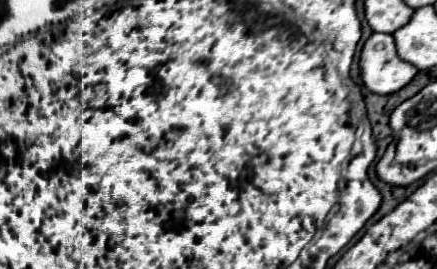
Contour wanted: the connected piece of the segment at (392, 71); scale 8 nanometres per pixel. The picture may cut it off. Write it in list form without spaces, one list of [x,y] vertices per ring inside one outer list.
[[[372,33],[360,53],[360,77],[368,91],[390,95],[402,89],[418,73],[418,69],[402,61],[388,33]]]

